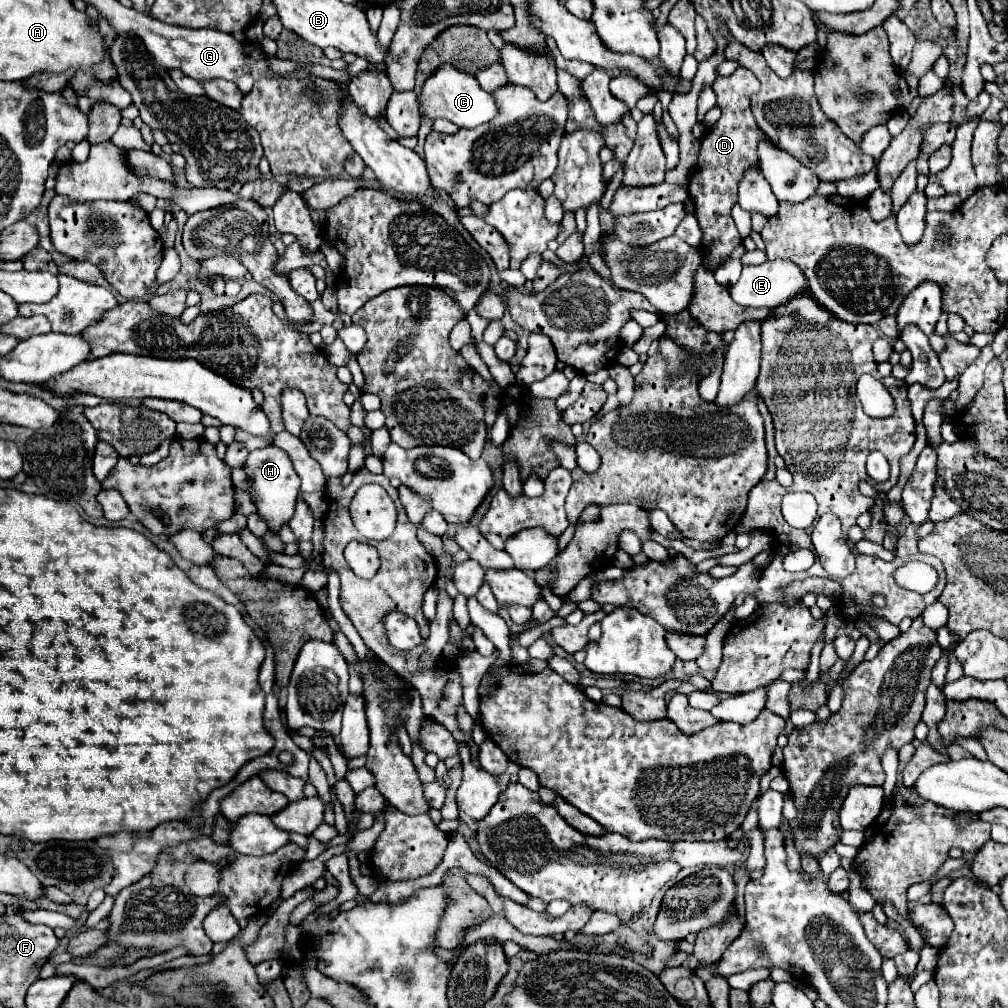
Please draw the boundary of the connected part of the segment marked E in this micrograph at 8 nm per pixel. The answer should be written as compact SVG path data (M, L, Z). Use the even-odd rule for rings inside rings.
M776 259L776 261L764 261L762 265L746 265L742 269L742 275L736 285L730 287L732 299L742 307L780 307L786 301L792 301L792 297L800 297L808 291L808 281L804 273L800 273L800 267L792 261Z

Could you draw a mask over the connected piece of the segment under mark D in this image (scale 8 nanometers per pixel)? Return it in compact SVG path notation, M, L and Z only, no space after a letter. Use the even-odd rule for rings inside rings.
M740 67L728 77L718 77L712 83L712 89L718 97L716 105L722 109L722 117L700 139L700 157L696 169L688 179L688 193L696 205L694 215L704 233L704 257L708 261L722 261L732 253L732 249L740 245L740 235L730 211L738 203L738 183L744 175L744 169L760 167L756 145L760 143L760 137L764 137L764 133L756 125L756 119L750 111L750 97L760 89L760 81L752 71Z

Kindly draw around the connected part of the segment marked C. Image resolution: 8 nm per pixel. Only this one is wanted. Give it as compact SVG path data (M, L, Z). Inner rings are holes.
M450 63L442 65L424 83L422 97L420 97L420 109L422 109L424 117L428 117L428 119L440 119L442 117L442 119L448 119L448 121L456 123L458 127L464 127L464 129L474 129L474 127L478 127L482 123L488 123L498 113L492 93L480 89L478 81L472 75L460 73Z

